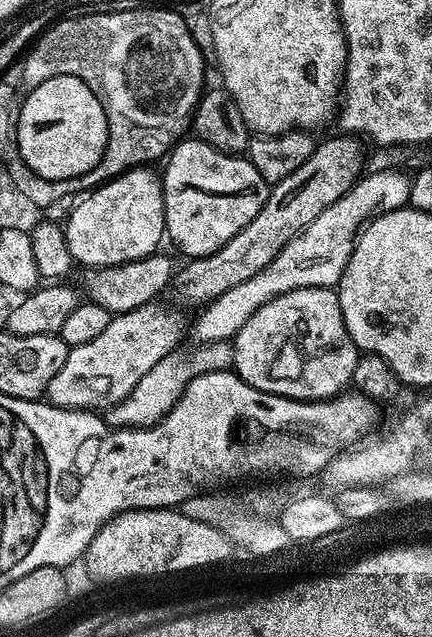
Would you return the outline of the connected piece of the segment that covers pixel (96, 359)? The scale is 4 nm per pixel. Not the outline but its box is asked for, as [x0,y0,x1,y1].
[46,303,183,412]

